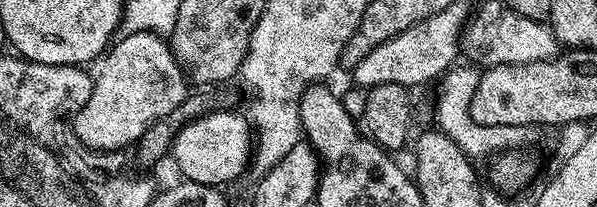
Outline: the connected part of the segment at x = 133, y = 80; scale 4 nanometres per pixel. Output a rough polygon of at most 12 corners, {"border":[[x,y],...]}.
{"border":[[128,32],[72,117],[83,149],[137,145],[188,95],[169,43]]}

